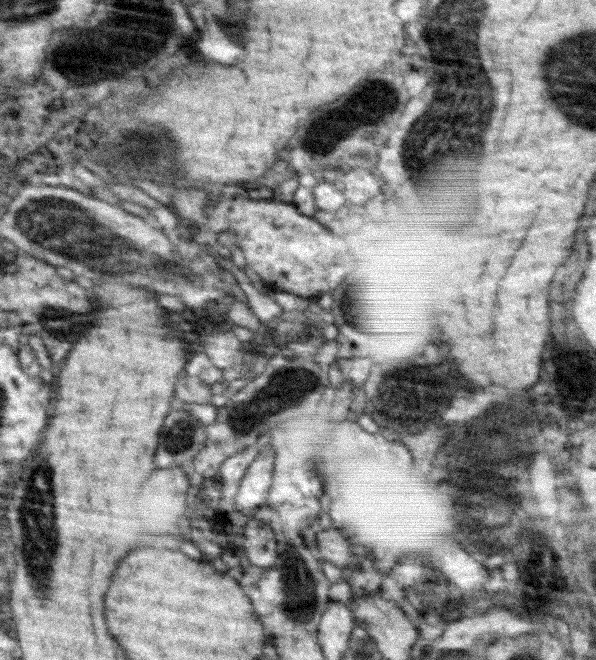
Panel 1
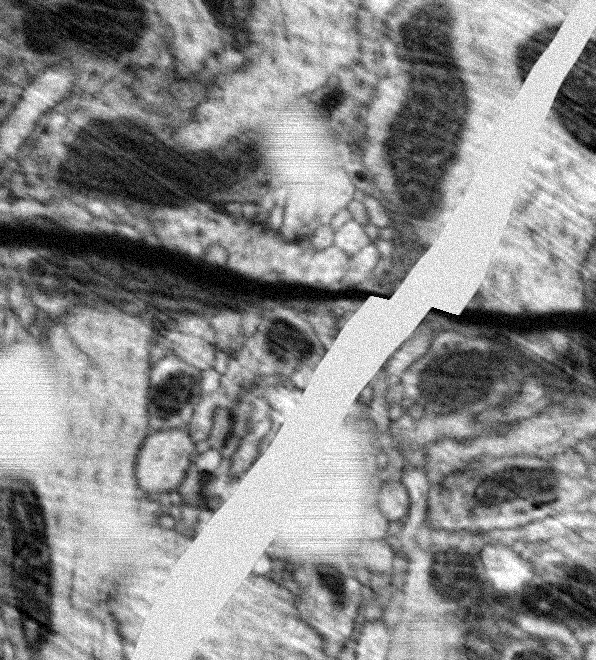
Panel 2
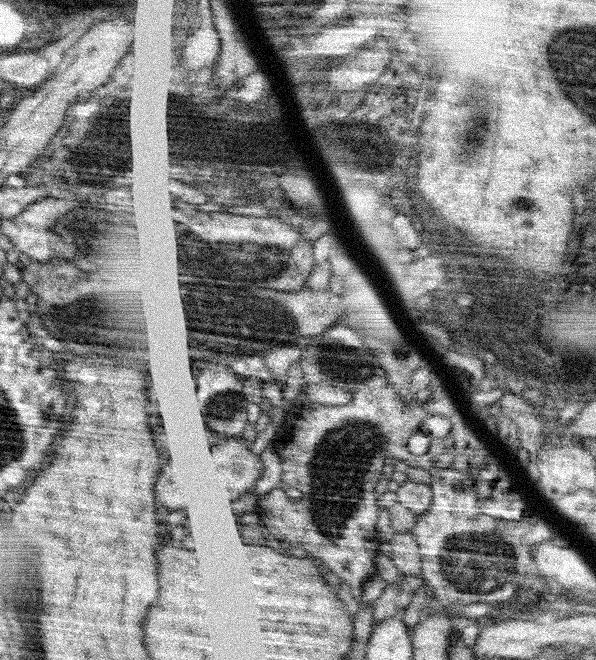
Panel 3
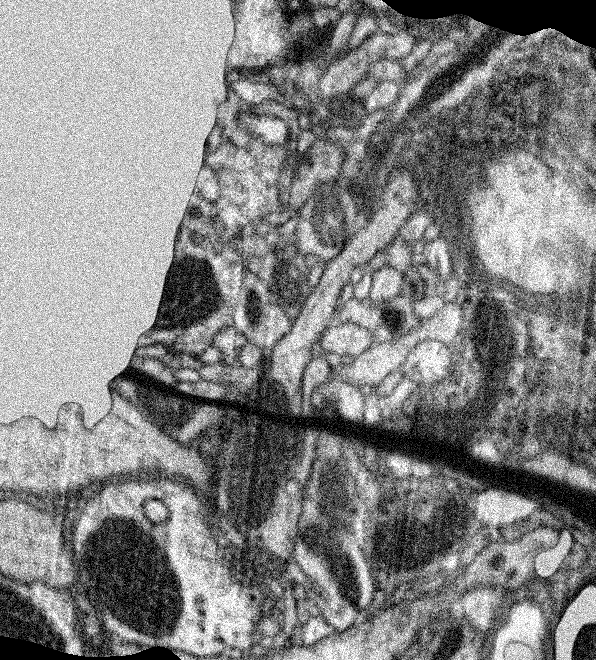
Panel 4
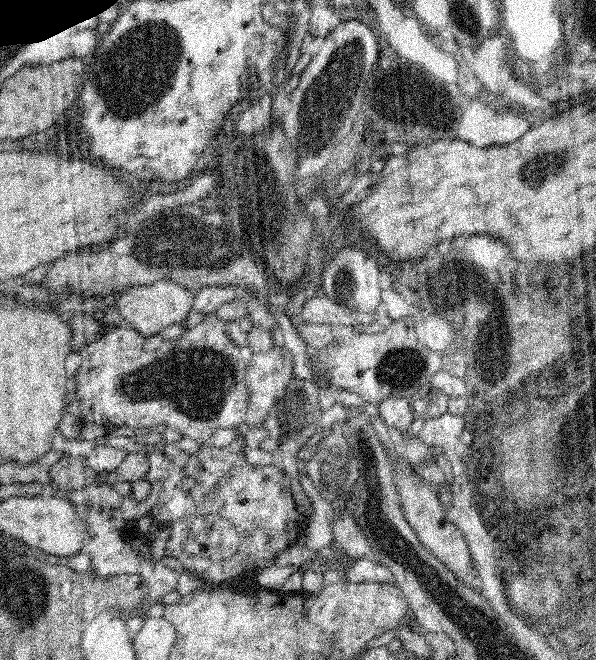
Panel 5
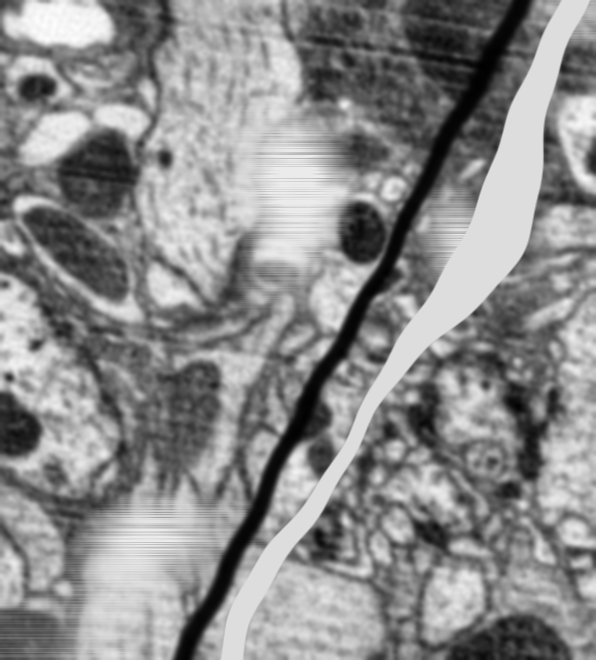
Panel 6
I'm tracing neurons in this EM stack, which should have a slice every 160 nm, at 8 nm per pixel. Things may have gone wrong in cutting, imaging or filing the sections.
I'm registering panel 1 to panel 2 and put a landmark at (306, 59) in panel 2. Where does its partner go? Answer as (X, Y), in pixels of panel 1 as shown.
(333, 60)

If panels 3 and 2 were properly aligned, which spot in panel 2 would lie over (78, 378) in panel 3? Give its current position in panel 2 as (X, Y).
(75, 347)

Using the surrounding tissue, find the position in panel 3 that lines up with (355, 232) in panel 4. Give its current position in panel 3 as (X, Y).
(425, 316)

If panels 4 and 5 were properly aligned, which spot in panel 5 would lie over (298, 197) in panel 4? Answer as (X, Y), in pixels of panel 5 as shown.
(299, 478)

